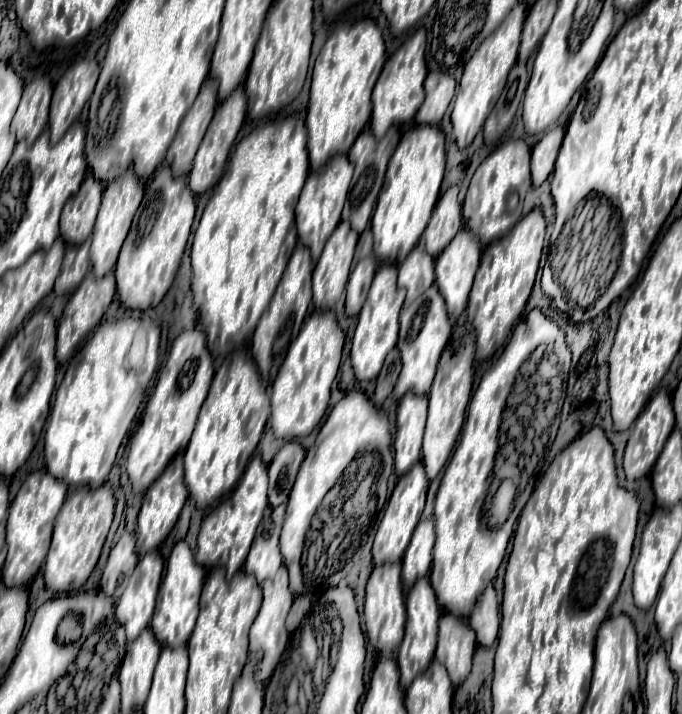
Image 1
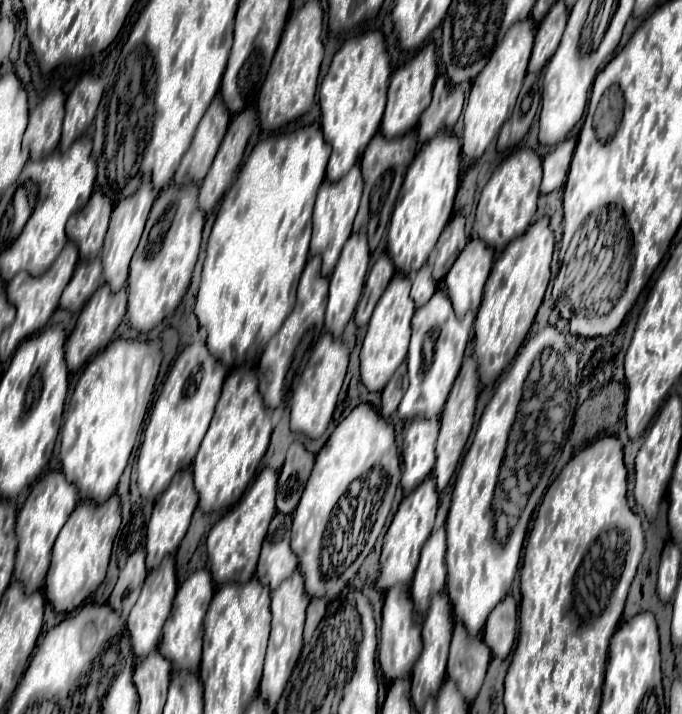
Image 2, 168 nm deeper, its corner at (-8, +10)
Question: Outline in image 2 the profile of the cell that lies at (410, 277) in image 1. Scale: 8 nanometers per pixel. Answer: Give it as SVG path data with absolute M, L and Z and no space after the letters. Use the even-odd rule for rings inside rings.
M429 262L421 266L421 270L413 276L413 286L411 286L411 298L415 300L415 306L423 306L431 294L435 292L437 284L433 284L433 274L429 268Z

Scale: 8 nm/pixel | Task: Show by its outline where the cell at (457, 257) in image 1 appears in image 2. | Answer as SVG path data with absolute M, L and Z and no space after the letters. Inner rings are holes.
M473 236L445 276L447 294L457 314L465 314L469 310L475 312L479 308L491 266L493 248L489 248L489 244L485 244L481 238Z

